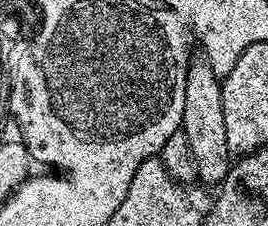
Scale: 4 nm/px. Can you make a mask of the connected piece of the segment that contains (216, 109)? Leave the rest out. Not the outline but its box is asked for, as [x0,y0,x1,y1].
[181,57,231,185]

